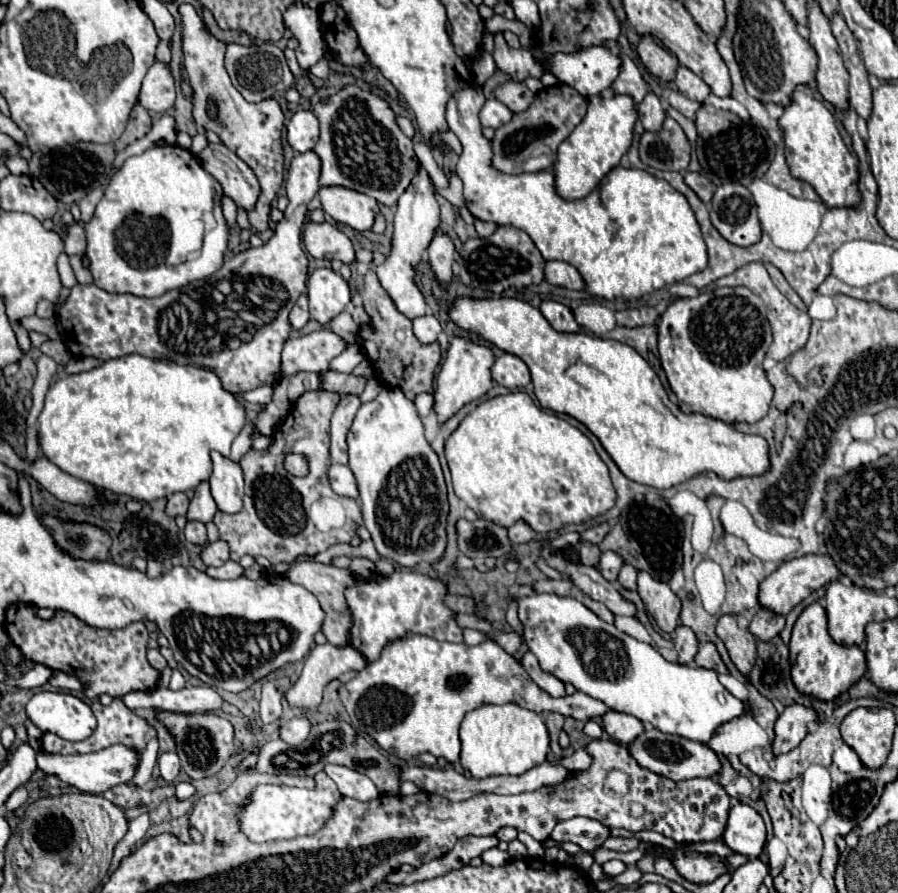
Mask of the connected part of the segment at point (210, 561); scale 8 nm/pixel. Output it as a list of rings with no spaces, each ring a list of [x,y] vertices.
[[[217,540],[217,542],[207,544],[203,548],[203,552],[201,552],[201,558],[203,558],[203,562],[207,566],[221,566],[221,564],[225,564],[229,560],[229,546],[227,546],[227,542]]]

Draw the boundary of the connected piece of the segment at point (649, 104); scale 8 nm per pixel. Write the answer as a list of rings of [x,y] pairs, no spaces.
[[[649,92],[643,98],[643,102],[639,104],[639,120],[645,130],[661,128],[661,124],[665,120],[665,108],[663,108],[659,96],[655,96],[653,92]]]

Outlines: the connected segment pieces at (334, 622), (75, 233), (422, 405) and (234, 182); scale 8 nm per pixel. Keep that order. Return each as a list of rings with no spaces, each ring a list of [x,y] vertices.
[[[301,560],[301,562],[293,562],[289,566],[289,570],[283,574],[289,582],[299,584],[303,588],[307,588],[321,604],[323,612],[325,612],[325,620],[321,626],[321,632],[327,636],[327,640],[335,646],[345,646],[349,642],[349,608],[345,608],[345,584],[353,584],[353,574],[349,570],[341,570],[329,564],[319,564],[319,562],[311,562],[311,560]]]
[[[73,224],[65,238],[65,252],[67,254],[83,254],[85,246],[87,246],[87,238],[85,238],[83,224]]]
[[[421,392],[421,394],[417,394],[413,402],[415,402],[417,412],[419,412],[419,416],[421,416],[421,418],[423,418],[423,416],[427,416],[427,414],[431,412],[431,408],[433,408],[433,396],[431,396],[429,392]]]
[[[207,144],[205,150],[199,152],[199,160],[237,206],[245,210],[253,208],[261,192],[259,182],[253,172],[249,172],[249,166],[233,156],[233,150],[225,148],[223,144]]]

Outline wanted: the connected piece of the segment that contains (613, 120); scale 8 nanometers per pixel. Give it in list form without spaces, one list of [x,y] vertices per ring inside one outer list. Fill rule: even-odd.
[[[605,92],[605,96],[591,96],[589,110],[583,122],[571,132],[567,140],[563,140],[557,148],[557,158],[551,166],[555,178],[555,190],[563,200],[581,200],[585,198],[601,178],[619,164],[621,156],[629,150],[633,138],[637,114],[633,110],[631,96],[617,96]]]

